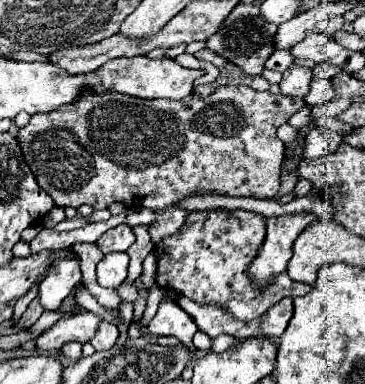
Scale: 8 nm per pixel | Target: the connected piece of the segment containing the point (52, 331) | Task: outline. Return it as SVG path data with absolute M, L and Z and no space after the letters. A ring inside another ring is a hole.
M80 311L78 315L62 317L50 329L46 329L44 335L36 339L36 349L42 349L42 351L60 349L64 343L70 343L70 341L88 343L98 333L100 323L102 323L102 317L90 311Z

